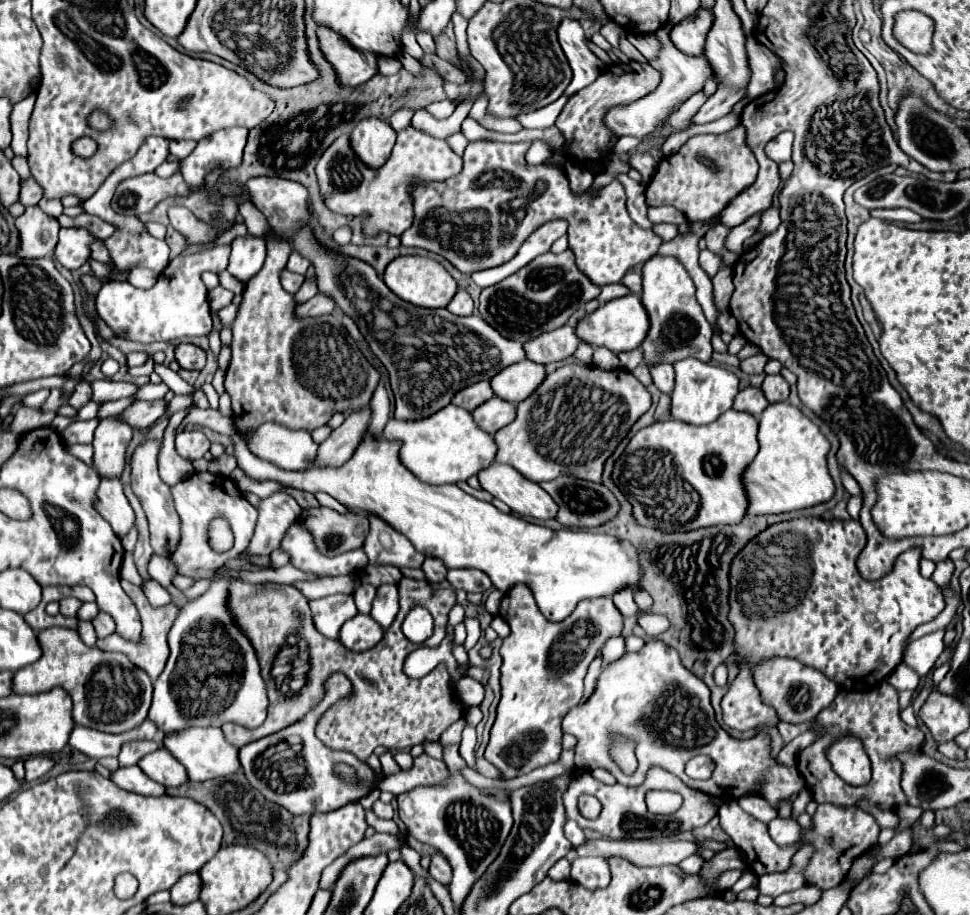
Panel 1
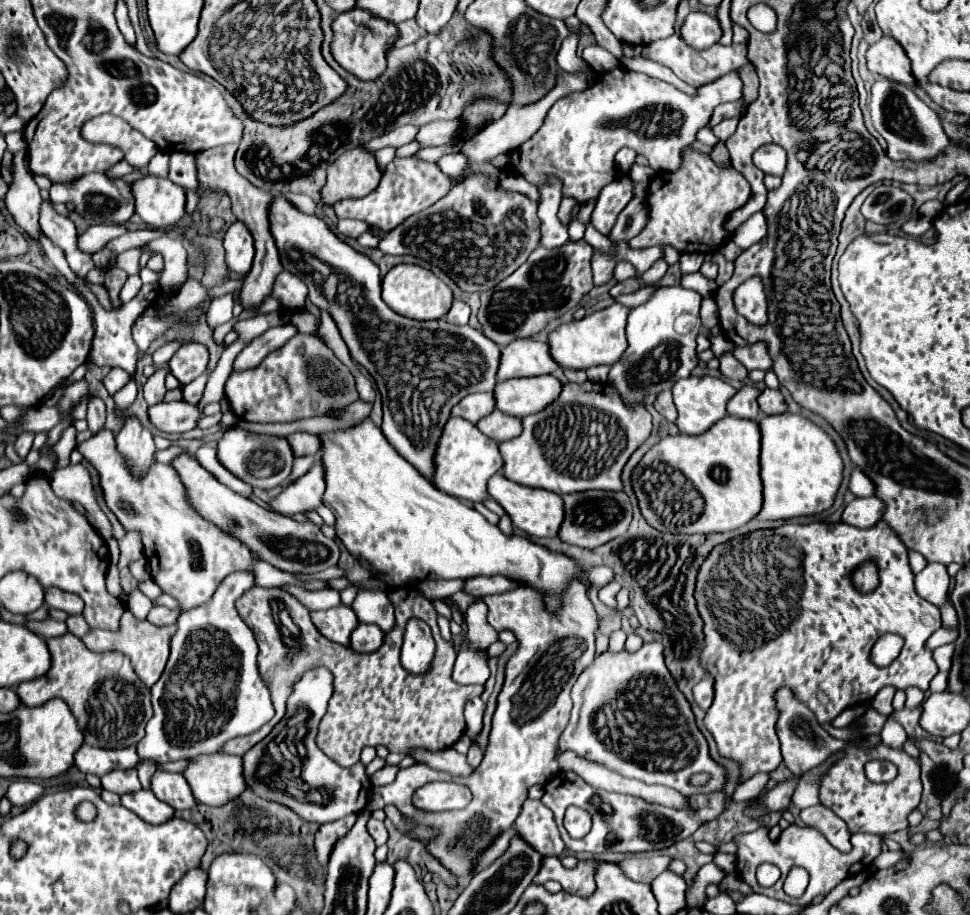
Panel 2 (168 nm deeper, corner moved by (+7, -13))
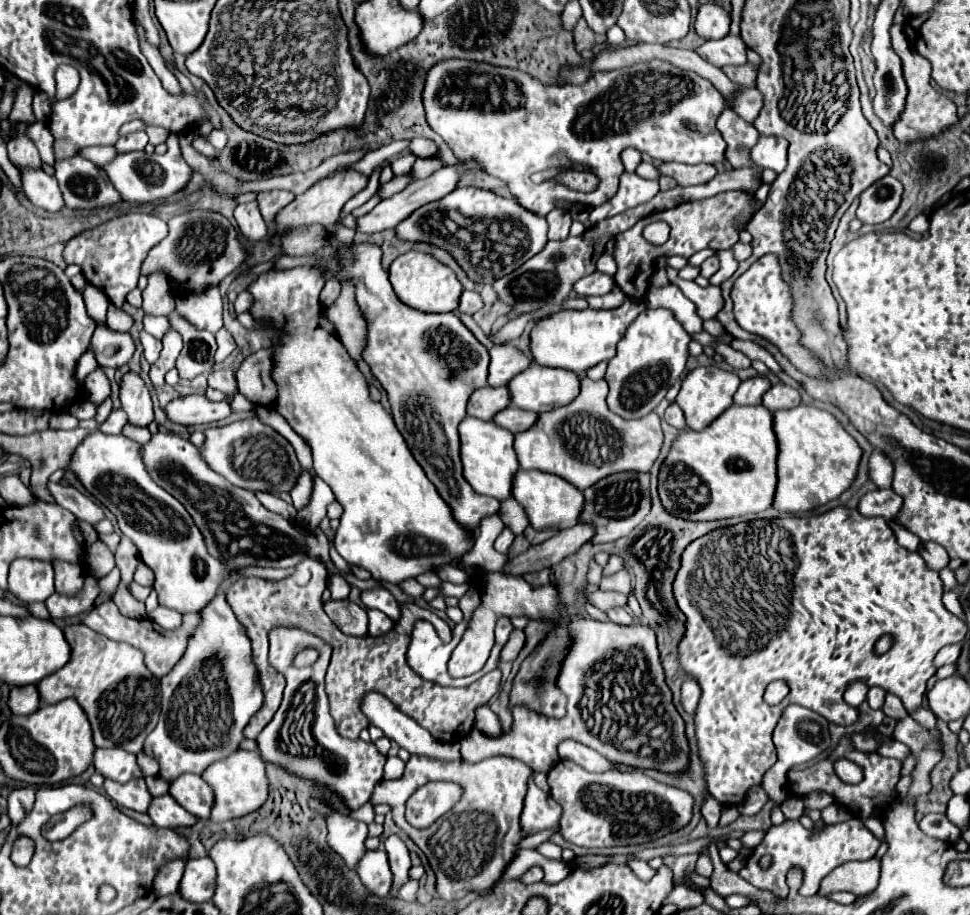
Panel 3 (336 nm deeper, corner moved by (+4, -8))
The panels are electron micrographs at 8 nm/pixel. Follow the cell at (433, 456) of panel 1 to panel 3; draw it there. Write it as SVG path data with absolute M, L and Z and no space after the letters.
M467 416L459 424L461 438L461 464L463 478L471 484L471 488L479 494L493 496L497 500L505 500L511 496L511 480L517 472L517 456L513 452L513 434L499 428L495 422L483 422L479 418Z

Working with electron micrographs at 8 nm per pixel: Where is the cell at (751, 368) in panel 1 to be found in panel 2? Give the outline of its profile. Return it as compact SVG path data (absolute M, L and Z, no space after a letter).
M732 353L722 355L722 359L720 359L720 373L724 377L728 377L728 379L740 379L740 381L744 381L748 377L746 367L738 359L734 359Z

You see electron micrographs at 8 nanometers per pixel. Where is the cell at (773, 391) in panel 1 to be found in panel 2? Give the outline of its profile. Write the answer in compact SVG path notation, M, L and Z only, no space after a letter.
M764 389L762 395L758 397L758 405L764 415L780 415L786 411L786 401L782 393L774 389Z

